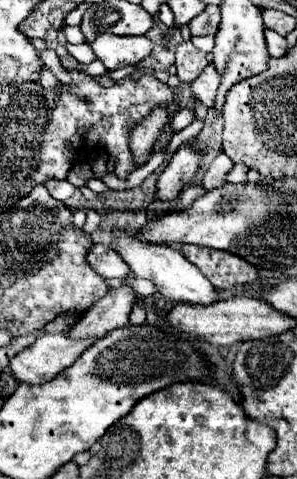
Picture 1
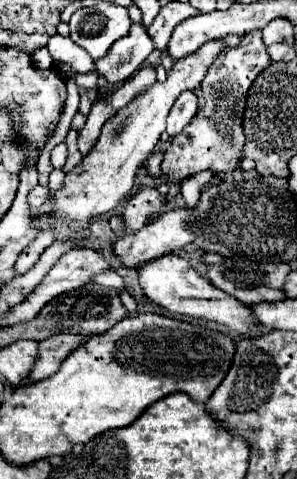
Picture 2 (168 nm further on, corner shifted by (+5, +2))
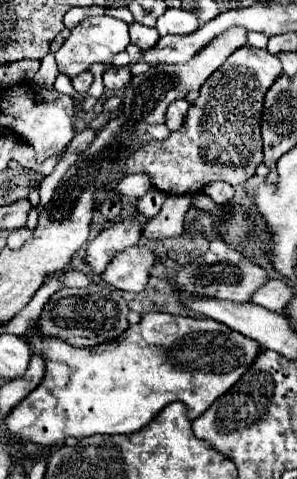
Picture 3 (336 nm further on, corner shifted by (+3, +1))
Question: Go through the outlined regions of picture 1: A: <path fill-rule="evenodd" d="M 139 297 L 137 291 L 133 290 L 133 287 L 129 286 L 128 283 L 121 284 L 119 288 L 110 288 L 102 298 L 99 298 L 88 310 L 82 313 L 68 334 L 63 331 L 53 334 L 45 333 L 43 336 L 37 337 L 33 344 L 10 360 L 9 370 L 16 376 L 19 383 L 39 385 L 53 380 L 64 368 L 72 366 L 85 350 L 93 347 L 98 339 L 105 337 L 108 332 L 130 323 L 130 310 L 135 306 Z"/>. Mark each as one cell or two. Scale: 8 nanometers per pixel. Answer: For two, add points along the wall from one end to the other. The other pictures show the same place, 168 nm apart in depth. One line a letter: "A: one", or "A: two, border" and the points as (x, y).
A: two, border (67, 334), (74, 338), (87, 338), (89, 336), (96, 336), (98, 338)

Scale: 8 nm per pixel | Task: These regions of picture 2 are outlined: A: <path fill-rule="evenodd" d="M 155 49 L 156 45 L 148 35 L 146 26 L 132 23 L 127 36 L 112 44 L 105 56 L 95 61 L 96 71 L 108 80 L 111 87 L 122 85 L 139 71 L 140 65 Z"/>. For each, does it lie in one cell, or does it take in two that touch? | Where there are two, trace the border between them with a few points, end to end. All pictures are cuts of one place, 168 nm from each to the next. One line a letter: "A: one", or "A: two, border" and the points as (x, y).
A: one

